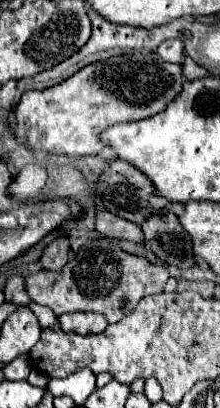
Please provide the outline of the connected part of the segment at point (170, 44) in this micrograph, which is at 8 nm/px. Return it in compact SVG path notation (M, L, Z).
M166 39L158 45L158 55L168 63L182 63L184 43L180 39Z

